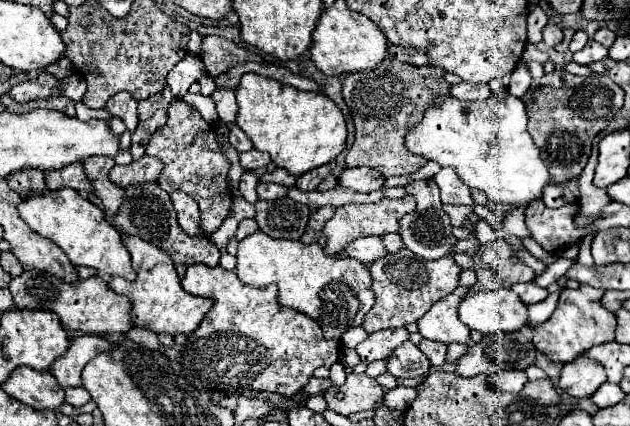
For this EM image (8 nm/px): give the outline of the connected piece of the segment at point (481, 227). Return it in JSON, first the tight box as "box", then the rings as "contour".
{"box":[476,218,497,246],"contour":[[[480,218],[476,224],[478,224],[476,238],[482,246],[487,243],[492,243],[497,239],[494,230],[483,219]]]}

